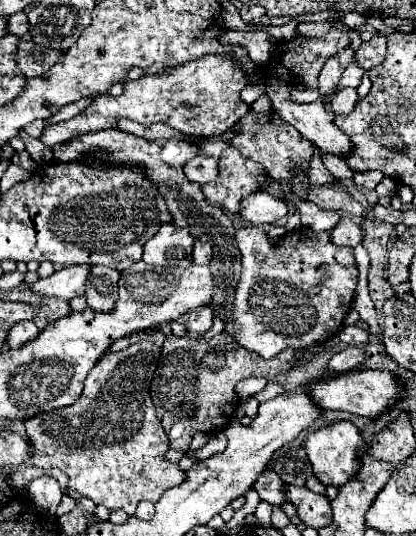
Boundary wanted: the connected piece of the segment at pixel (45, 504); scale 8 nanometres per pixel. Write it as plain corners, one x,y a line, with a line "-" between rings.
42,475
42,477
34,479
28,485
28,493
32,495
32,501
38,507
42,507
42,511
48,513
48,515
56,513
56,507
58,507
60,499
62,499
62,489
60,489
58,481
48,477
48,475

